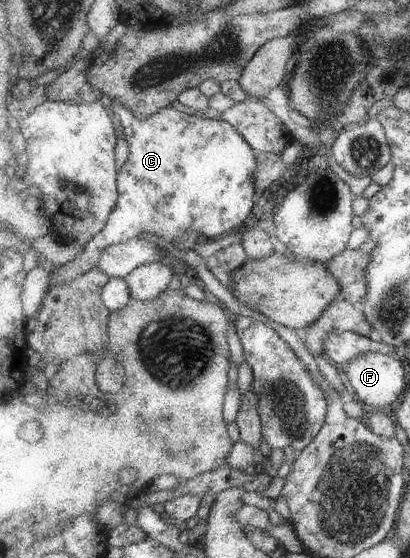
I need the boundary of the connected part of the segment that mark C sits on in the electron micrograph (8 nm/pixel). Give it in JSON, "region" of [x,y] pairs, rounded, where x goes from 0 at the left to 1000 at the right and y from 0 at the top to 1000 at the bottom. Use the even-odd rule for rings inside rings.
{"region":[[[276,177],[266,195],[300,229],[300,246],[312,265],[310,287],[285,310],[290,357],[251,414],[227,425],[227,432],[207,443],[188,464],[139,478],[127,493],[124,511],[183,502],[232,482],[234,471],[273,437],[310,435],[349,414],[390,423],[405,434],[437,428],[444,419],[456,423],[459,410],[485,419],[483,434],[529,430],[571,414],[590,412],[598,407],[598,392],[605,396],[617,371],[624,369],[629,349],[620,312],[629,299],[627,278],[563,220],[537,211],[456,206],[422,192],[393,195],[380,206],[368,206],[359,213],[334,211],[315,195]]]}

